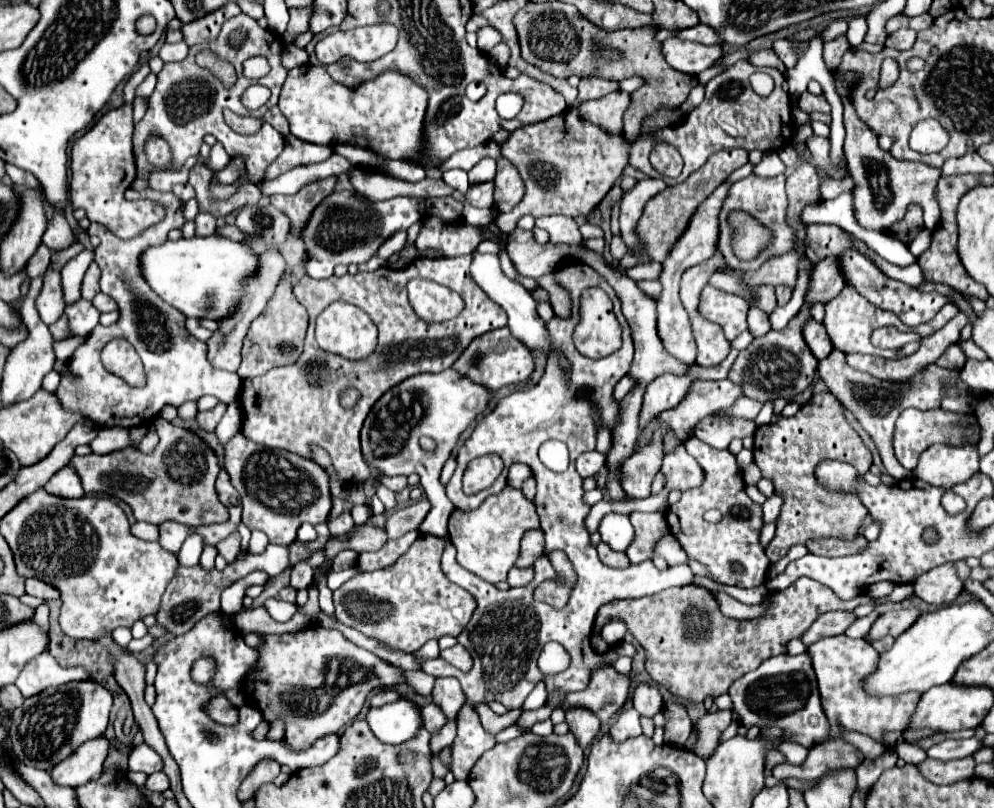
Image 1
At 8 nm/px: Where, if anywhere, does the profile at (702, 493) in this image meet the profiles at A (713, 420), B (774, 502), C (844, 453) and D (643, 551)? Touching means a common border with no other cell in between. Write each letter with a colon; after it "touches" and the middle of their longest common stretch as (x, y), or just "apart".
A: touches (709, 444)
B: touches (762, 515)
C: touches (767, 555)
D: touches (667, 523)

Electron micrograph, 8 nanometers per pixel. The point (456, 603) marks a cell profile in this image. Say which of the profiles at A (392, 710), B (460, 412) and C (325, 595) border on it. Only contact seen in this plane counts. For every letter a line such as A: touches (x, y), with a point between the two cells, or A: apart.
A: apart
B: touches (434, 535)
C: touches (334, 606)

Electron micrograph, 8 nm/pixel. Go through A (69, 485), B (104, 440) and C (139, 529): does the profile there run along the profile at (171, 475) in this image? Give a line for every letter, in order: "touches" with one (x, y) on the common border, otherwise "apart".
A: touches (79, 477)
B: touches (112, 451)
C: touches (147, 522)

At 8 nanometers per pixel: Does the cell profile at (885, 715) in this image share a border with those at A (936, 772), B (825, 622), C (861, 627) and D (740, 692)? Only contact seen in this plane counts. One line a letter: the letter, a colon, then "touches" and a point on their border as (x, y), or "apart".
A: apart
B: touches (825, 637)
C: touches (852, 637)
D: touches (819, 693)

